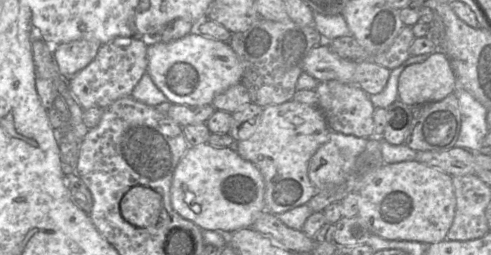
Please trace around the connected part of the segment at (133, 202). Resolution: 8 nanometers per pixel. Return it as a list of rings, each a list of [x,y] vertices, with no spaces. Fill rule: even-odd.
[[[133,186],[121,199],[122,217],[131,225],[139,228],[151,226],[160,218],[162,197],[153,189]]]

